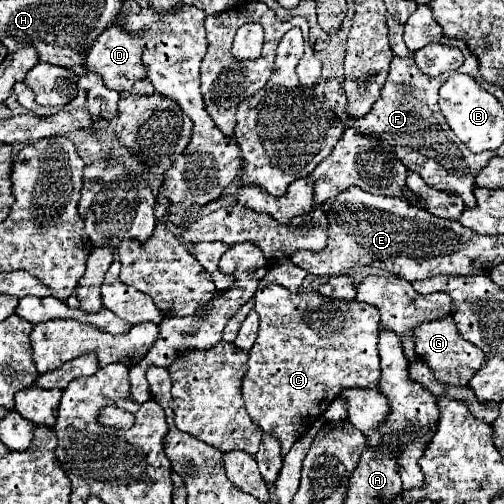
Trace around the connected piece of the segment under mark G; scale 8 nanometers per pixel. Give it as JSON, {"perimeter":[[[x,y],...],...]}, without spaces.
{"perimeter":[[[451,315],[441,317],[439,321],[425,321],[423,325],[415,327],[413,333],[413,343],[415,343],[415,353],[421,361],[425,361],[435,379],[441,381],[443,385],[461,385],[465,387],[469,379],[479,371],[479,367],[485,363],[485,353],[477,349],[477,345],[465,341],[457,331],[456,324]]]}

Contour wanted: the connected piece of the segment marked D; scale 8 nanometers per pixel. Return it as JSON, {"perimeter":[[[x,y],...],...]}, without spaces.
{"perimeter":[[[121,11],[119,19],[115,21],[115,25],[111,25],[111,29],[107,29],[99,35],[99,39],[95,41],[95,45],[91,47],[91,51],[87,55],[87,69],[103,75],[105,85],[115,91],[131,91],[133,83],[137,79],[145,77],[145,65],[141,63],[145,41],[143,41],[143,37],[133,37],[121,29],[123,15],[125,15],[125,11]]]}

